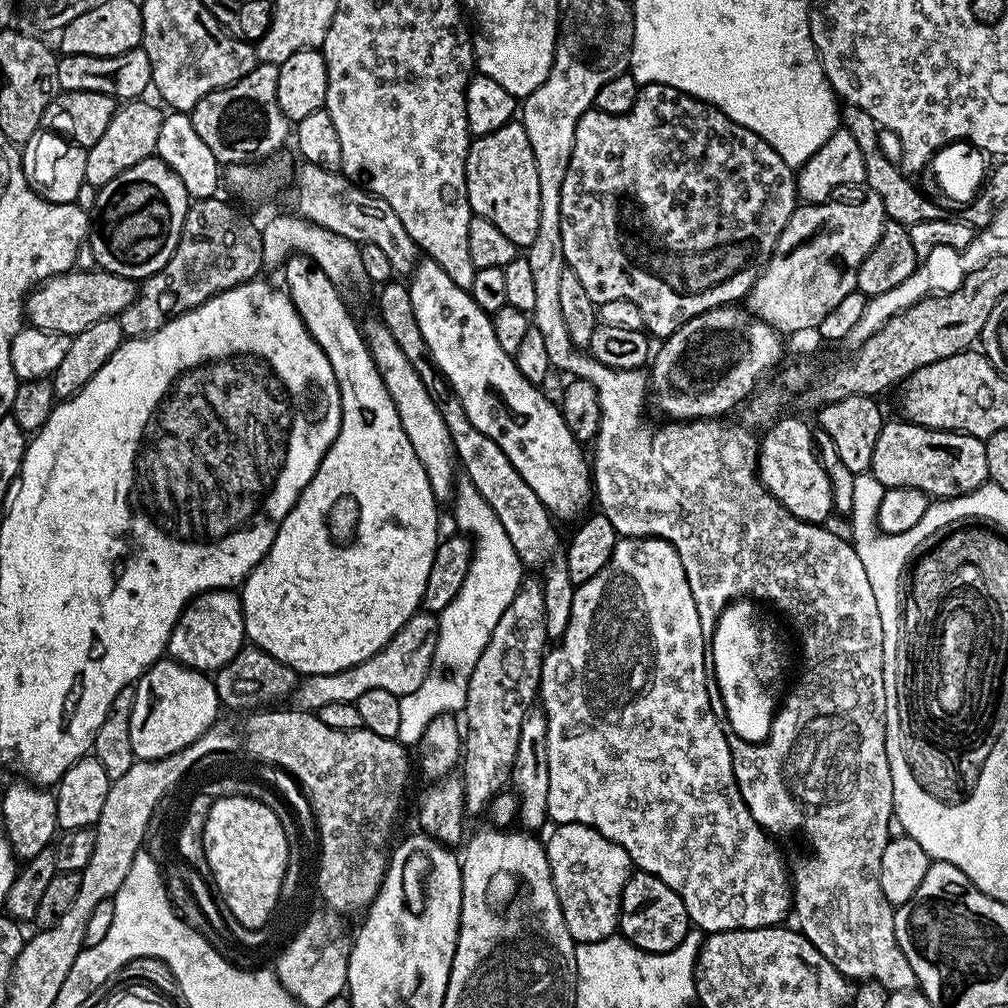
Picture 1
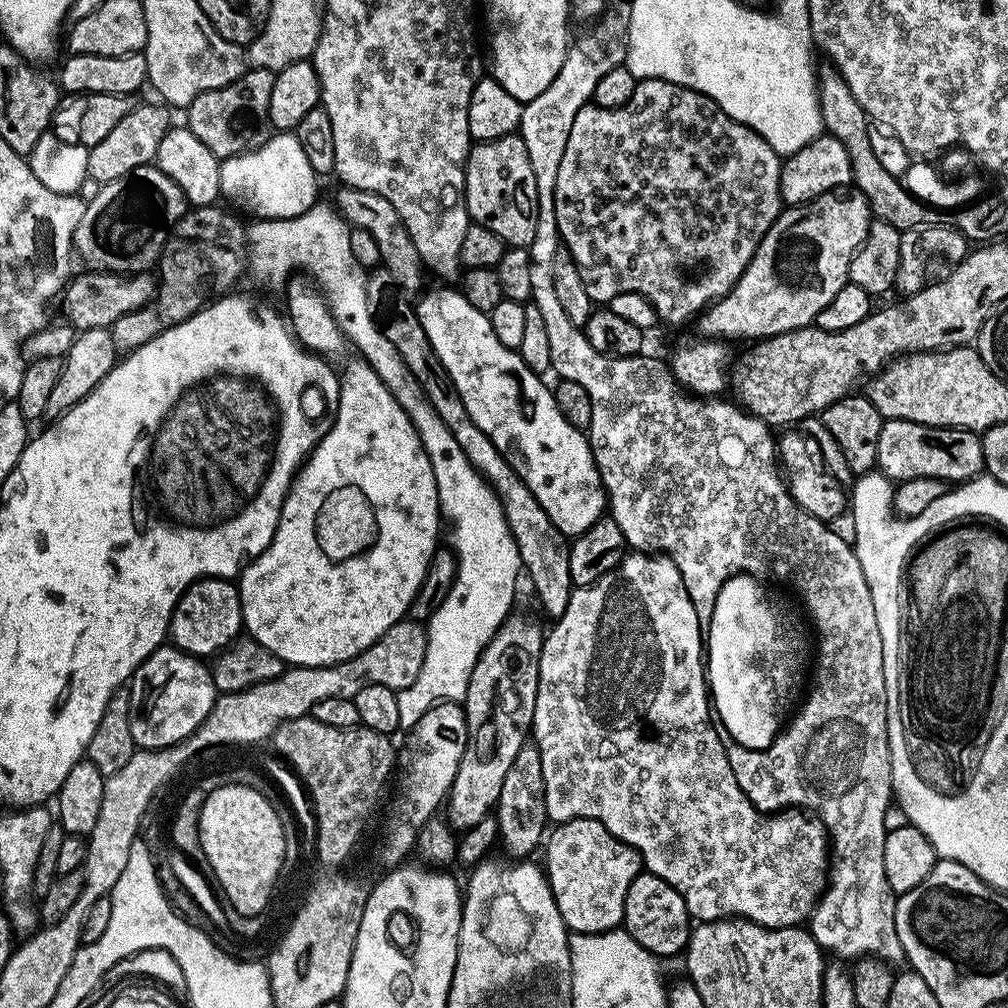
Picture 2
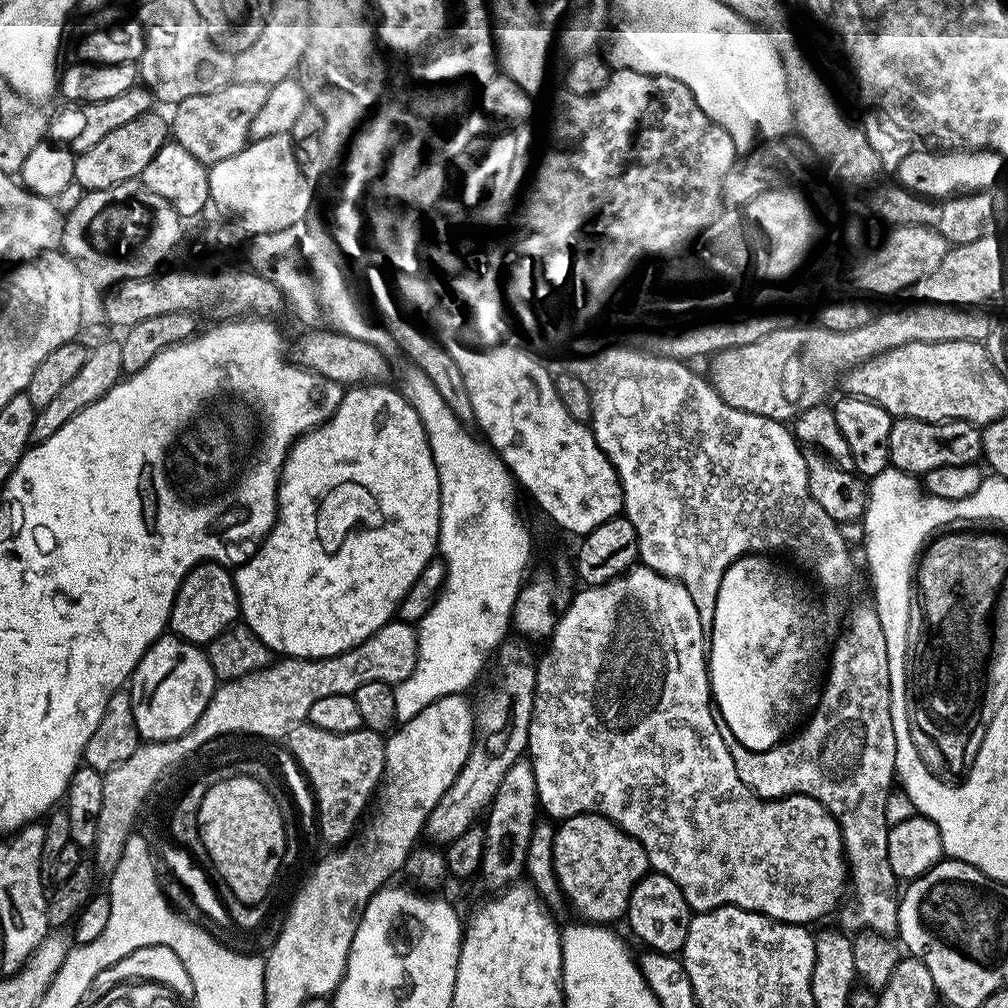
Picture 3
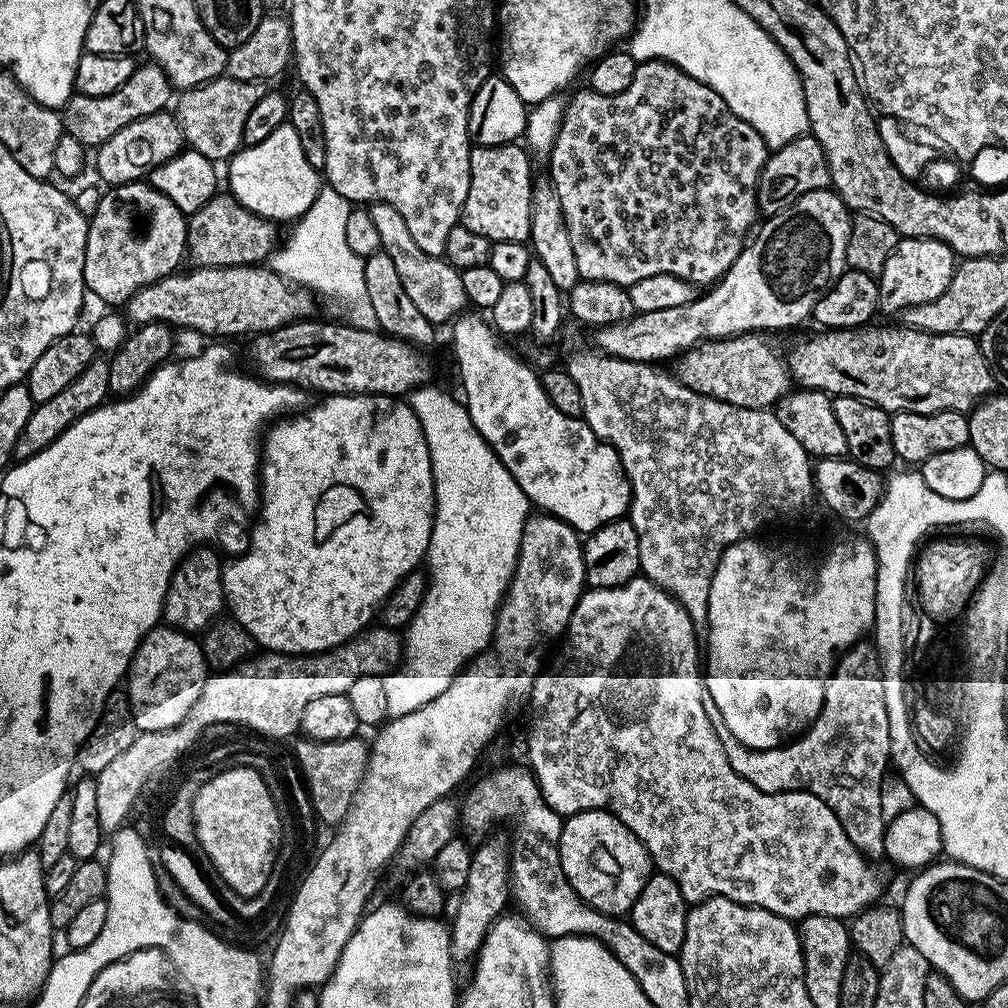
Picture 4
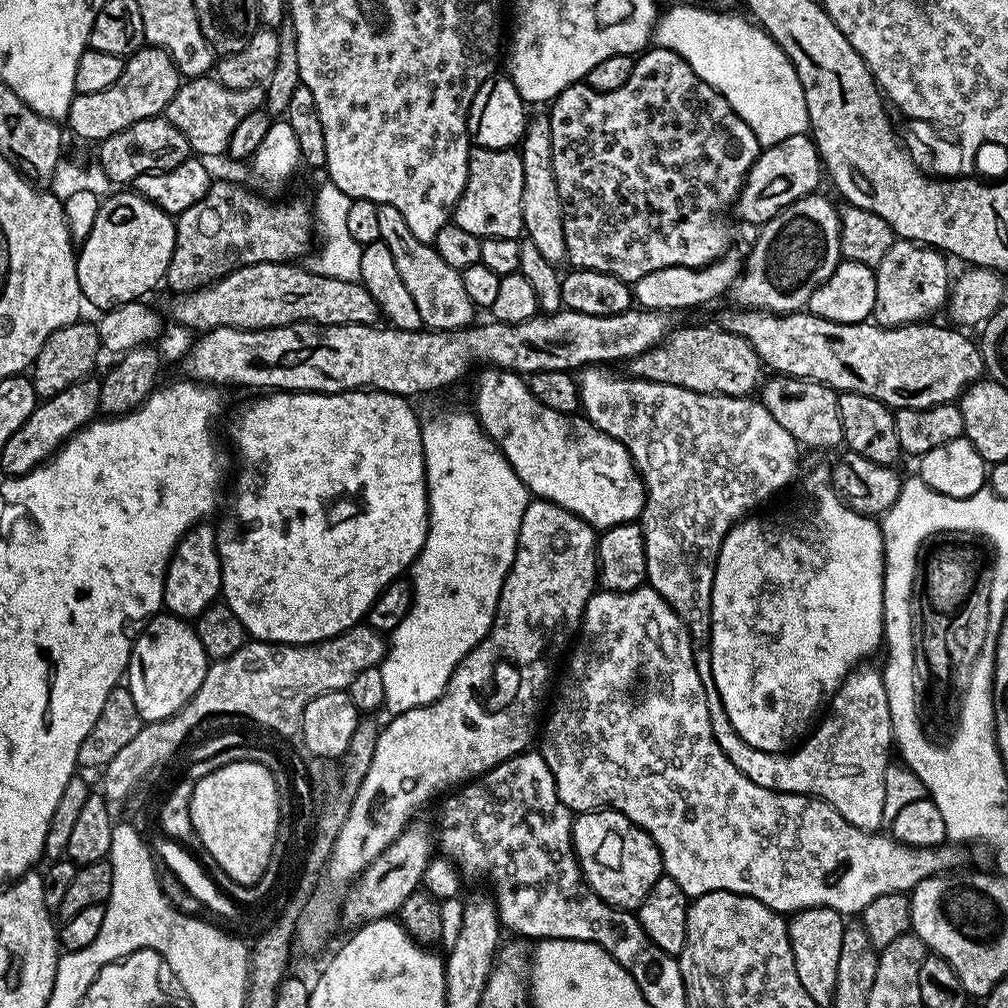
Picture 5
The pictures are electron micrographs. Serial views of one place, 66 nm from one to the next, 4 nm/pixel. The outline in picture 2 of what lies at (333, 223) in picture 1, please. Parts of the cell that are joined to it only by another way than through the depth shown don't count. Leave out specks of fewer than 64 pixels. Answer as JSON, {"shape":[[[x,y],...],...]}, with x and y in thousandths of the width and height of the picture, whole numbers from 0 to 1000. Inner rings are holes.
{"shape":[[[344,185],[338,186],[336,188],[338,189],[337,204],[335,203],[337,214],[350,227],[365,230],[367,236],[371,236],[371,240],[375,240],[380,265],[388,272],[390,278],[405,288],[417,285],[420,287],[423,270],[419,265],[419,259],[411,240],[405,235],[405,229],[399,220],[399,216],[395,216],[395,208],[391,208],[391,204],[387,204],[387,200],[383,200],[383,196],[379,196],[370,190],[360,190]]]}

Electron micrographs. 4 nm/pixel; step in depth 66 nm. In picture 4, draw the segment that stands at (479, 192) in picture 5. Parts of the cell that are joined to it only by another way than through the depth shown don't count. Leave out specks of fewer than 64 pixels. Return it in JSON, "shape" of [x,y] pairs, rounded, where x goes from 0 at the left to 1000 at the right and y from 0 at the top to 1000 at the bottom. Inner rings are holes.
{"shape":[[[515,142],[506,143],[485,143],[483,145],[472,145],[464,152],[466,157],[466,188],[462,192],[462,200],[460,207],[456,209],[456,221],[462,224],[462,228],[471,228],[474,232],[478,232],[478,236],[486,239],[501,238],[502,240],[521,241],[526,235],[526,208],[528,207],[528,184],[530,182],[530,170],[528,171],[528,163],[524,160],[525,152],[519,146],[516,148]]]}

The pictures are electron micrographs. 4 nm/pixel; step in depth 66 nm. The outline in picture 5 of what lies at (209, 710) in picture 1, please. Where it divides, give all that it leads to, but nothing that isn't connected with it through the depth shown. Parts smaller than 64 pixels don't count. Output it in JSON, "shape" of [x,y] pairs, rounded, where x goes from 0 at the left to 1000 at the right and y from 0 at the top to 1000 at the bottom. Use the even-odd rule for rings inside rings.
{"shape":[[[156,609],[138,627],[131,636],[131,648],[127,654],[127,688],[133,692],[133,700],[137,700],[140,715],[168,713],[181,705],[185,696],[192,692],[196,681],[200,681],[208,658],[206,650],[200,637],[196,637],[193,622],[178,611]]]}

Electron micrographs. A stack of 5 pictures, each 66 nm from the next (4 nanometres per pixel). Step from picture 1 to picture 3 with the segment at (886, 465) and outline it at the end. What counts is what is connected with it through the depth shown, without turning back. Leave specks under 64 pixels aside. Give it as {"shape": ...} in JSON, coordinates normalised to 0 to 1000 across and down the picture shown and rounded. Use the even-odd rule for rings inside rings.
{"shape":[[[900,415],[886,416],[885,425],[881,428],[881,455],[884,463],[902,470],[916,470],[929,466],[931,462],[954,462],[968,460],[973,455],[973,426],[961,417],[903,417]]]}

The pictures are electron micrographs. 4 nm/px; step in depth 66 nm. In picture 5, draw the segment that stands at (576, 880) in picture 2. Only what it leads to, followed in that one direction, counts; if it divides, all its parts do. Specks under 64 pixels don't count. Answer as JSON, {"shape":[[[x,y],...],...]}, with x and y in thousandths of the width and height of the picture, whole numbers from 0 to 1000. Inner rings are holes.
{"shape":[[[592,804],[574,807],[567,815],[567,838],[575,862],[579,864],[579,874],[611,901],[634,902],[651,872],[659,865],[655,844],[645,827],[615,806]]]}

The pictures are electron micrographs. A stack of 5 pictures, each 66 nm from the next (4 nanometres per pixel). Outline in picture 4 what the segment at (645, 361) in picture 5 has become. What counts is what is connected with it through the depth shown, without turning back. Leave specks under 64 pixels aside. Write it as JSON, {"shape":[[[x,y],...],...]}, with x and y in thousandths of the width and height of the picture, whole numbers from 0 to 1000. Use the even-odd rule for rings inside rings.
{"shape":[[[739,331],[737,333],[722,333],[719,337],[698,337],[689,341],[682,349],[675,350],[670,358],[669,372],[684,385],[697,393],[709,397],[718,397],[724,403],[733,405],[765,406],[774,400],[777,393],[781,393],[787,384],[788,378],[782,368],[782,363],[777,352],[774,353],[758,338],[754,331]]]}

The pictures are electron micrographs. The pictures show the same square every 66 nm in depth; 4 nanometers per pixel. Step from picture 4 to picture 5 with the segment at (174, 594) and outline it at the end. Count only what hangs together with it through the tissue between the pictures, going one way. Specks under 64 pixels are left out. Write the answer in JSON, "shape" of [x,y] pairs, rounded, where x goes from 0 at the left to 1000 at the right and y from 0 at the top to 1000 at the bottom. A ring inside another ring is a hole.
{"shape":[[[199,518],[177,538],[175,548],[167,559],[167,568],[163,574],[162,602],[170,610],[180,615],[193,616],[209,599],[219,594],[222,578],[216,543],[216,528],[209,524],[209,519]]]}

